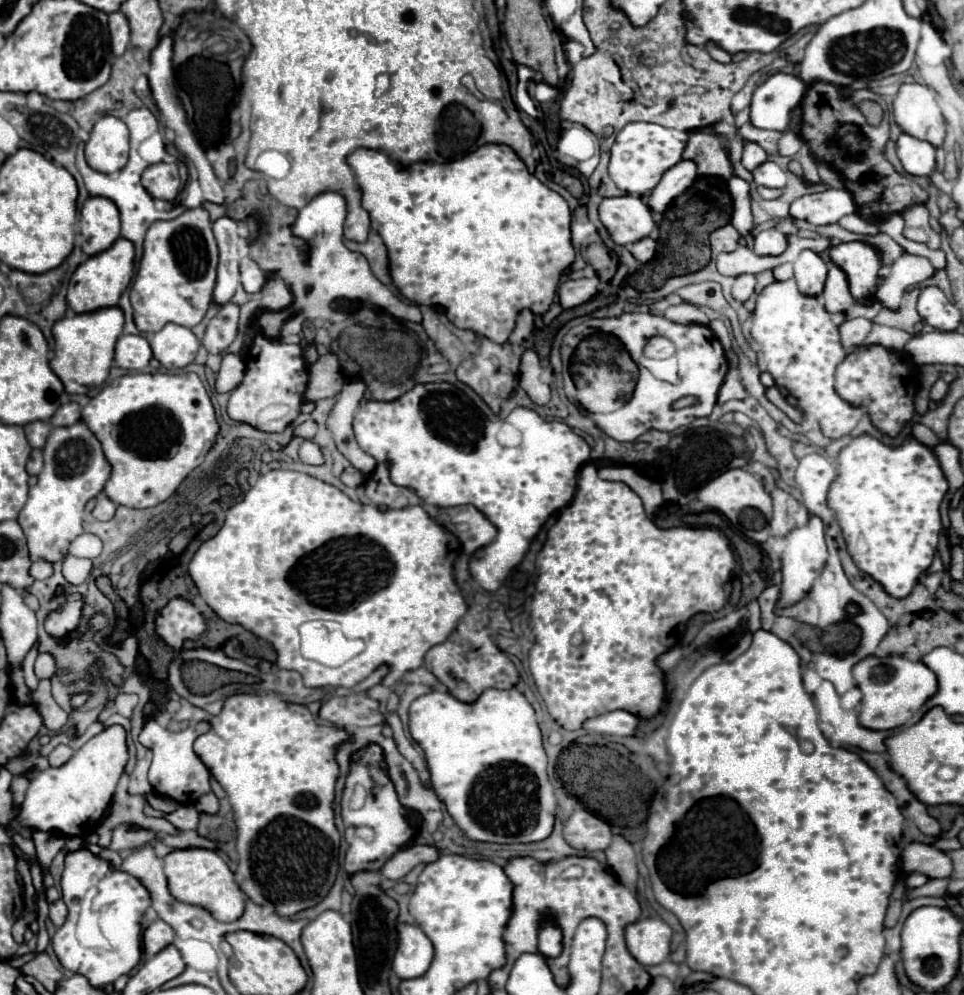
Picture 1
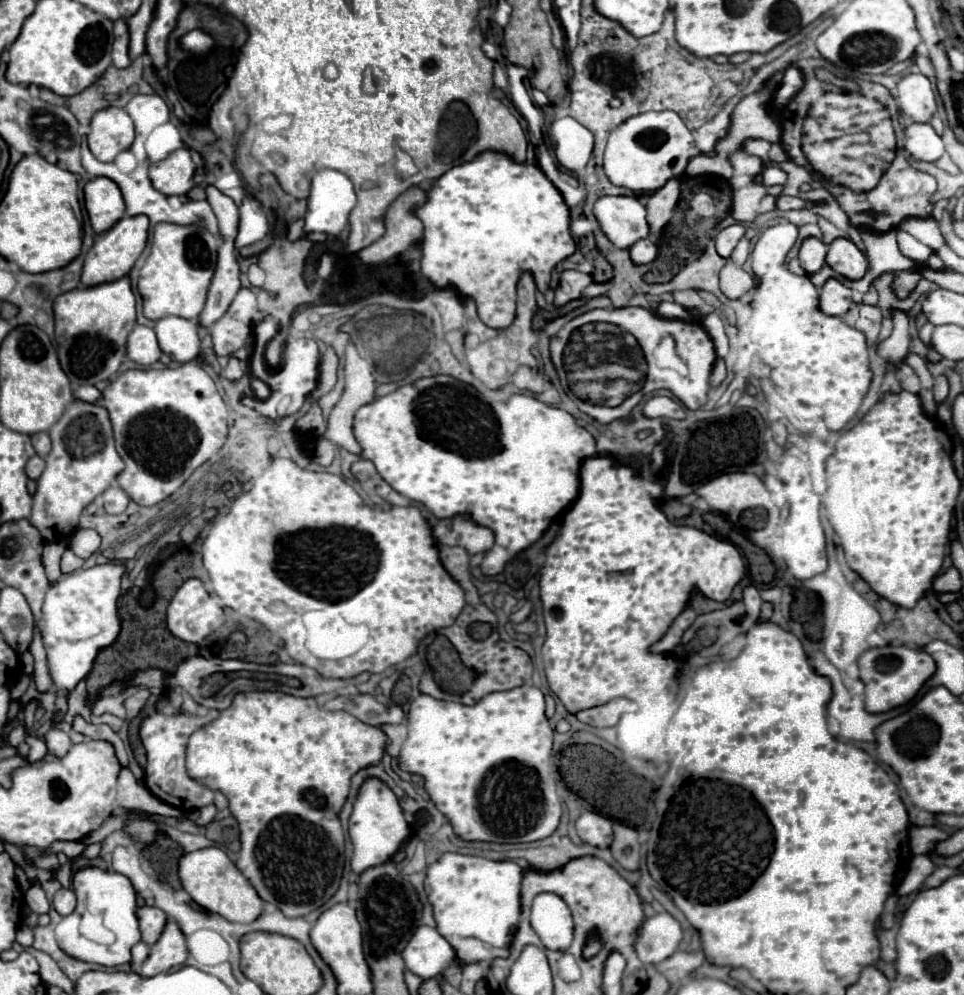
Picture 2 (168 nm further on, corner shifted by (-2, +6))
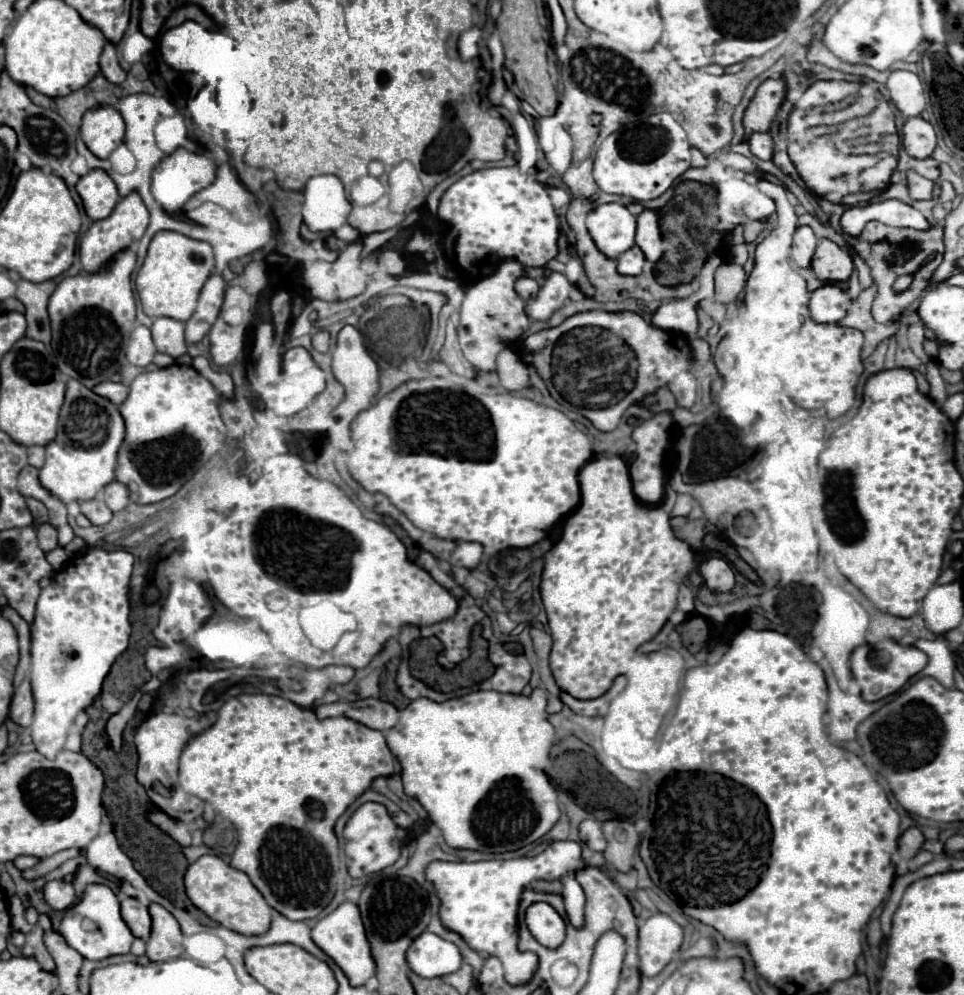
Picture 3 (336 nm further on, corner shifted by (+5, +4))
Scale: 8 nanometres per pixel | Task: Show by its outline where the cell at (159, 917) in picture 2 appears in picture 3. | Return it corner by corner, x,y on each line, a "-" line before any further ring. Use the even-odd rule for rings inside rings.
124,897
120,911
122,911
122,919
130,927
132,935
146,941
150,937
150,925
152,925
152,919
150,919
150,913
148,913
148,905
138,901
138,899

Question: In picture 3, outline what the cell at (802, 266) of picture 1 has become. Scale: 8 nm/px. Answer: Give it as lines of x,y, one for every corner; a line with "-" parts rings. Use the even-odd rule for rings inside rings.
798,227
792,241
792,257
798,263
798,267
810,267
812,255
818,247
818,239
814,237
810,227

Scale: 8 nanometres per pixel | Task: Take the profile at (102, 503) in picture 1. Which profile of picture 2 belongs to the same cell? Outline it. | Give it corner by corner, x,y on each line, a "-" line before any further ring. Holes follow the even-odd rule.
111,485
105,493
103,493
103,507
107,513
123,513
129,505
129,495
119,487
119,485

